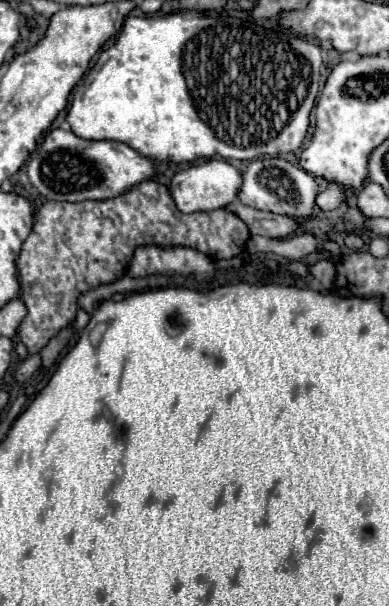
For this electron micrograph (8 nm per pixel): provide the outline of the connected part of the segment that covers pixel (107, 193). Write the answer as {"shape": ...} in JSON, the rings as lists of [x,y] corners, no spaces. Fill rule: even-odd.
{"shape":[[[54,128],[46,134],[24,168],[42,196],[60,202],[114,198],[126,188],[154,176],[152,160],[140,156],[130,146],[112,140],[84,140],[62,128]]]}

